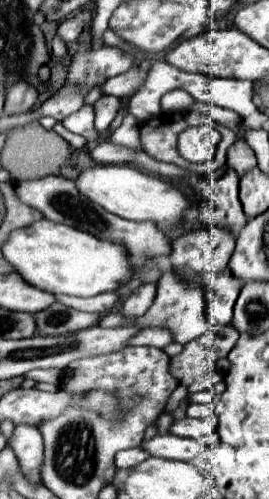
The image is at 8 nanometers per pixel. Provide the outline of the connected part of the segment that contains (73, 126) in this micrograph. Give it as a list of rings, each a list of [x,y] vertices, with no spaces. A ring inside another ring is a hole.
[[[83,106],[79,108],[75,114],[71,114],[69,118],[65,118],[65,128],[75,132],[75,134],[81,134],[87,138],[87,142],[95,142],[99,133],[93,126],[93,106]]]

